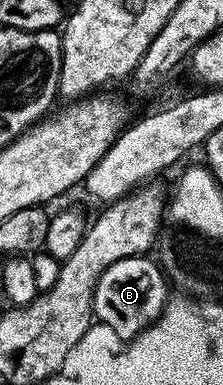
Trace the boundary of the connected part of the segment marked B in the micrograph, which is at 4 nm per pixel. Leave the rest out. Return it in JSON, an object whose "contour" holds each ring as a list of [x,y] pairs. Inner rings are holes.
{"contour":[[[150,256],[117,259],[97,279],[93,295],[93,317],[98,324],[113,327],[122,341],[130,341],[145,332],[161,315],[169,300],[169,282],[160,266]]]}

